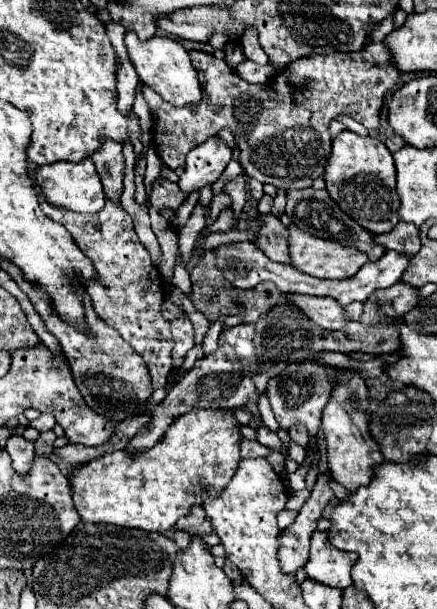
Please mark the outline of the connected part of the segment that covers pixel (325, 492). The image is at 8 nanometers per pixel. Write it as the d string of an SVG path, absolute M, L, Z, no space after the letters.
M326 470L324 474L318 476L310 498L306 500L306 504L302 506L302 510L298 512L294 524L290 524L286 530L282 530L280 534L280 564L284 572L296 572L298 566L306 564L308 558L308 548L310 548L310 538L316 532L318 520L324 514L324 508L328 504L334 506L336 496L328 486L330 482L330 472Z

